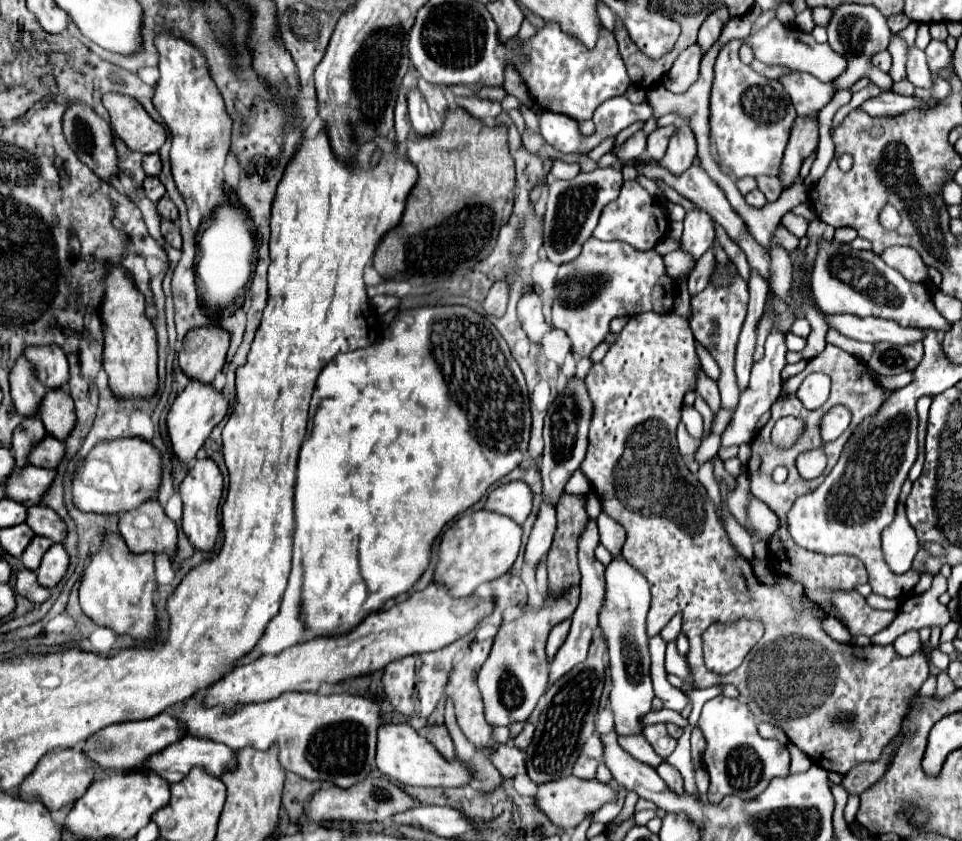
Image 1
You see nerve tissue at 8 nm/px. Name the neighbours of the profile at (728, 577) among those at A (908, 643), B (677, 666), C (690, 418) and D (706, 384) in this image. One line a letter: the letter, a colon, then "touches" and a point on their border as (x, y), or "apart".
A: touches (904, 656)
B: touches (691, 670)
C: touches (680, 412)
D: touches (694, 378)

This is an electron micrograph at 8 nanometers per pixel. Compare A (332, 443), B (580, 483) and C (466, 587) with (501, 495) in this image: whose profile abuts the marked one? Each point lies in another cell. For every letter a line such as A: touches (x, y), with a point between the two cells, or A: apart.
A: touches (490, 489)
B: apart
C: touches (502, 514)

